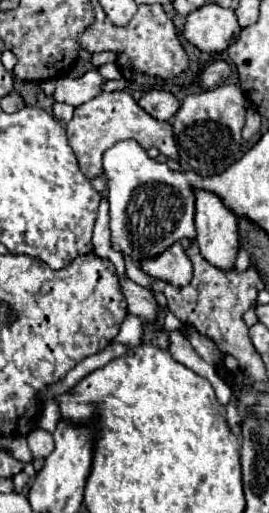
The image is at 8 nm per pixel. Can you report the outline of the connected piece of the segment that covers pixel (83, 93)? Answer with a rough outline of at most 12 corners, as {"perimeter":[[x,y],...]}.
{"perimeter":[[97,70],[57,80],[55,100],[81,106],[101,94]]}

